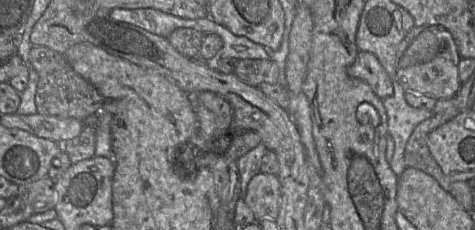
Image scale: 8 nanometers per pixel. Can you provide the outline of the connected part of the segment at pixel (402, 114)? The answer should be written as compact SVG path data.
M392 78L394 92L382 99L388 117L388 132L394 141L394 154L389 162L390 168L400 177L406 169L405 148L418 124L431 116L432 110L414 108L405 99L405 90Z

